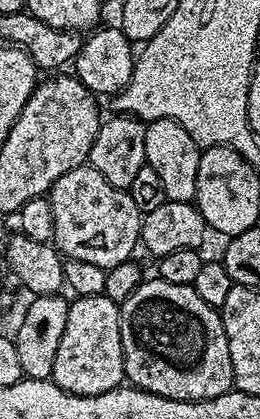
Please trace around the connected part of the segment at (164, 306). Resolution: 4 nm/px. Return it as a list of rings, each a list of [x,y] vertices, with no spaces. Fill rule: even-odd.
[[[158,278],[144,279],[141,284],[125,300],[119,304],[119,325],[121,326],[121,346],[123,347],[123,374],[134,387],[145,392],[152,392],[170,400],[212,400],[221,394],[232,391],[233,362],[229,358],[229,342],[225,338],[225,326],[220,309],[209,306],[204,302],[201,294],[197,294],[194,286],[186,284],[177,286],[177,282],[165,282]]]

